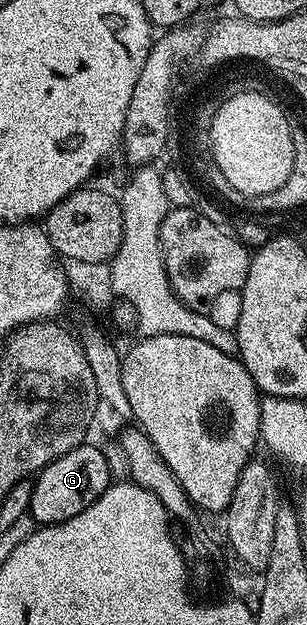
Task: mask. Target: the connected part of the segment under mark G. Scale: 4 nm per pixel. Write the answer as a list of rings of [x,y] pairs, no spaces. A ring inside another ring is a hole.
[[[88,444],[77,446],[65,456],[47,464],[32,479],[29,513],[32,514],[34,523],[54,526],[63,520],[71,520],[71,516],[79,516],[79,512],[83,512],[111,485],[109,470],[111,464],[103,452]]]

